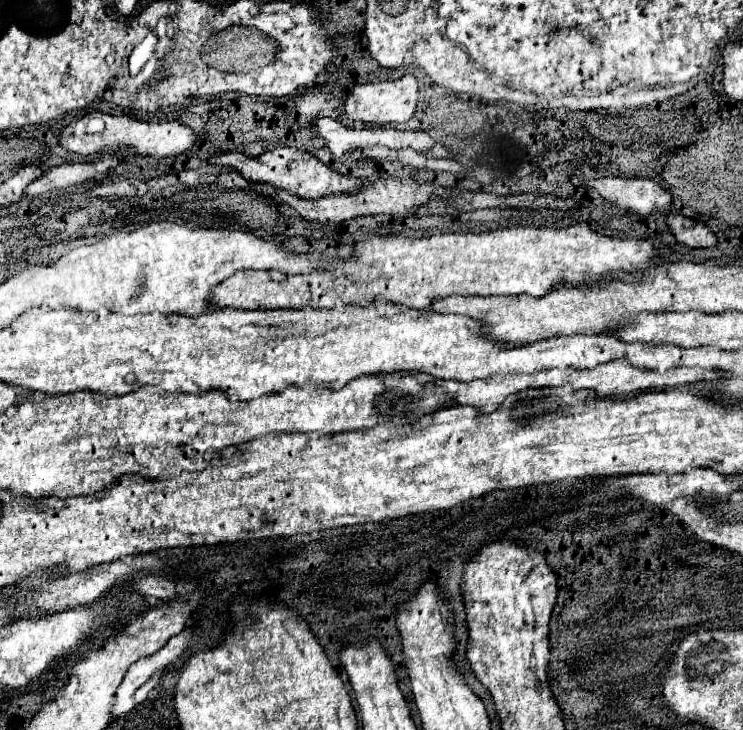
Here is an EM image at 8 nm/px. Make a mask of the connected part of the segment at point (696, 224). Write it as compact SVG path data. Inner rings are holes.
M666 215L666 223L674 237L688 247L714 247L714 233L698 219L690 219L684 215Z

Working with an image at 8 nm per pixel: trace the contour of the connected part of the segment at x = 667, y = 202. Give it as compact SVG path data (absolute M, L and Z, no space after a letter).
M572 177L574 185L590 185L604 199L612 201L624 211L634 211L642 217L650 215L654 209L666 213L672 205L672 195L656 181L650 179L624 179L624 177L606 177L586 181L584 177Z

